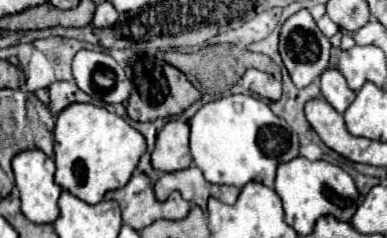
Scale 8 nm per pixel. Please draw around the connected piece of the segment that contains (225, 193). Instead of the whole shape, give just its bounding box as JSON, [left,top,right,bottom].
[212,185,240,205]

